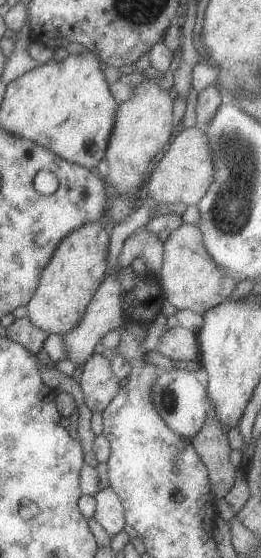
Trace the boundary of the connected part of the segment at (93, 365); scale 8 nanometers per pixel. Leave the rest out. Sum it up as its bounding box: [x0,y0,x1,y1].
[79,349,120,411]

